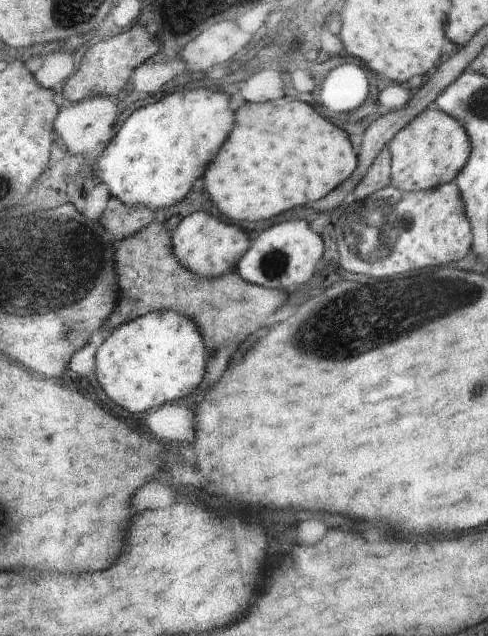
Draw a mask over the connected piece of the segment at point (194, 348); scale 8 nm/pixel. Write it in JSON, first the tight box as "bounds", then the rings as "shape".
{"bounds":[95,310,208,413],"shape":[[[174,310],[150,312],[112,330],[96,352],[95,373],[106,395],[116,405],[130,413],[144,413],[190,395],[204,379],[208,354],[197,325],[189,317]]]}

